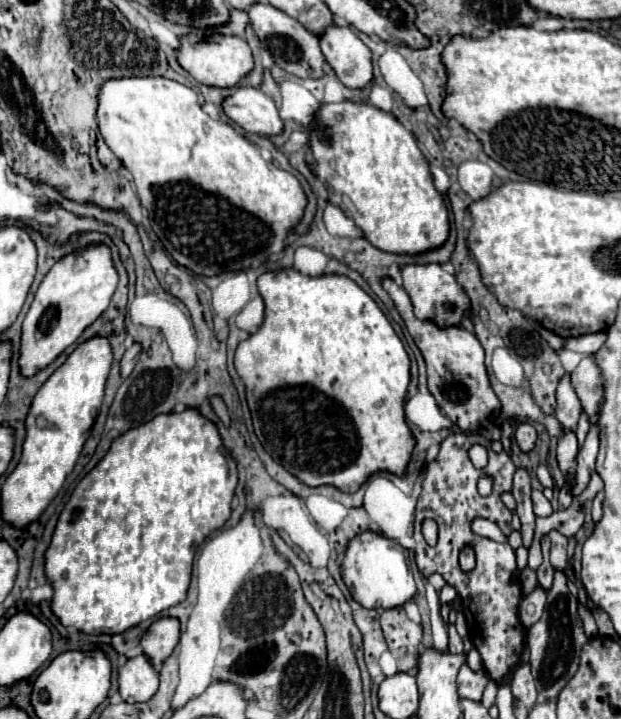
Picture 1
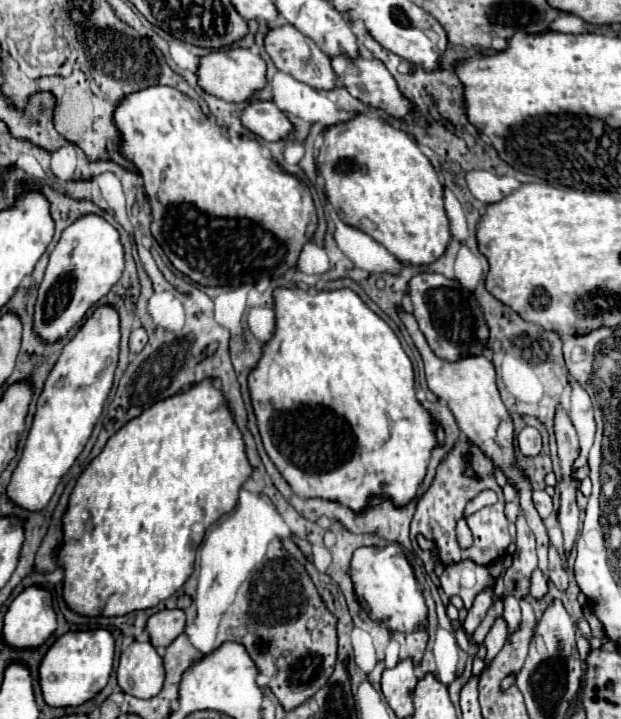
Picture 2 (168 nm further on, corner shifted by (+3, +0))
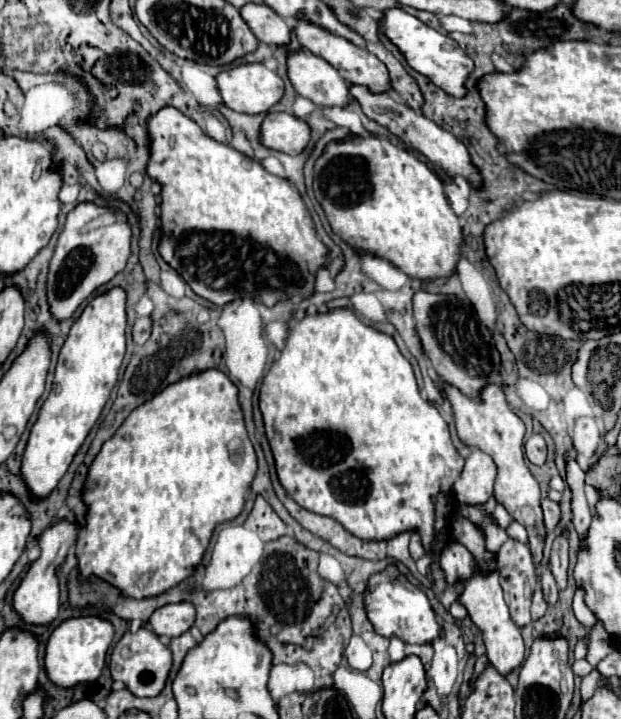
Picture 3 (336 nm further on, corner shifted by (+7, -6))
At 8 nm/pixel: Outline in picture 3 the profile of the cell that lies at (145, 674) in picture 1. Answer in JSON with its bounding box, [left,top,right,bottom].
[110,627,172,697]

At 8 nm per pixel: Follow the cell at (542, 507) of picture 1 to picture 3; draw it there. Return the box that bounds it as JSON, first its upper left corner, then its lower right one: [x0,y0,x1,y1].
[542,499,560,531]

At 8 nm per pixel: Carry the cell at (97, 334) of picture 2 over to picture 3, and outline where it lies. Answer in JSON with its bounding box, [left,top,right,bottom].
[22,287,126,499]

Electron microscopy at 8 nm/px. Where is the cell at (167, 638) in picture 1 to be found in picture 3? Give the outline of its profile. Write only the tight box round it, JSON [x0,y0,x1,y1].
[150,603,196,639]

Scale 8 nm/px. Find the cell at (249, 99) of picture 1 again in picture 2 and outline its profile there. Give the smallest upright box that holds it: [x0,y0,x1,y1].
[240,101,292,141]

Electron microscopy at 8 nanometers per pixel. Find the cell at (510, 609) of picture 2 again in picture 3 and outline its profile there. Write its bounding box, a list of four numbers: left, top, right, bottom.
[458,571,524,675]

